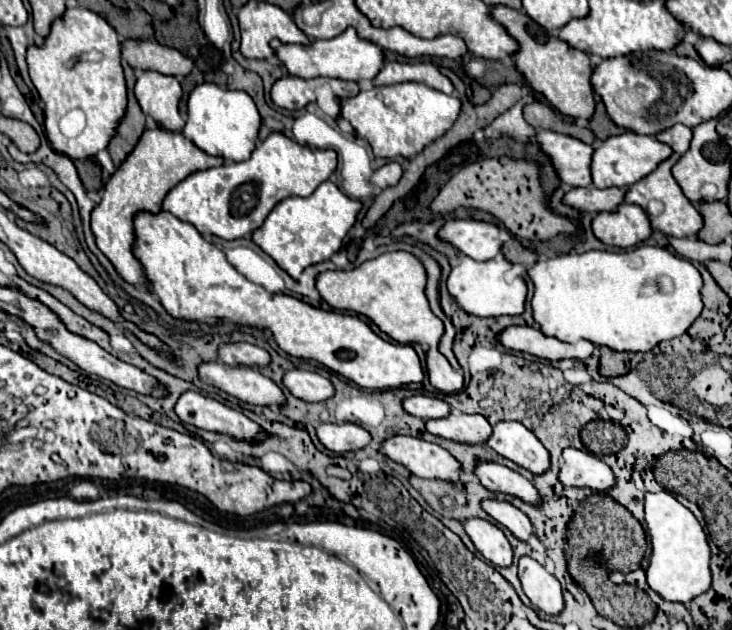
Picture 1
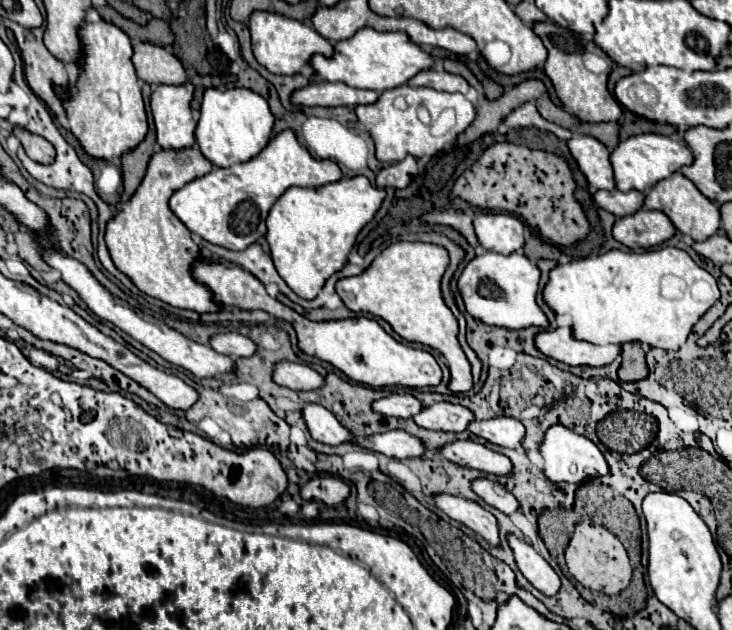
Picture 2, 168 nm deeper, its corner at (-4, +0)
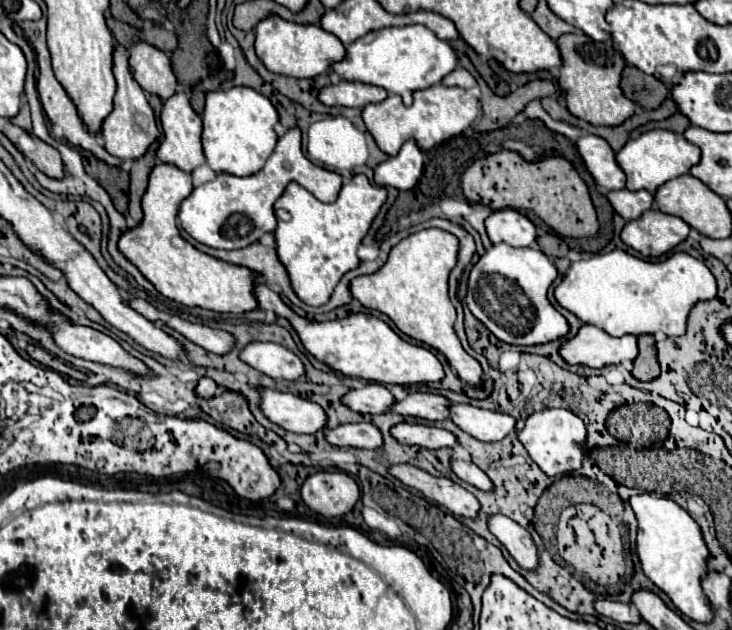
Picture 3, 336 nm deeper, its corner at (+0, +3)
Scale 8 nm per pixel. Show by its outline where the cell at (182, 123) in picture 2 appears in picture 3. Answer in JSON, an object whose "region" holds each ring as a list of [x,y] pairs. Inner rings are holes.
{"region":[[[184,91],[174,93],[172,97],[162,101],[162,113],[160,123],[164,131],[164,139],[156,149],[156,155],[164,163],[172,163],[184,171],[194,171],[198,165],[204,163],[204,153],[200,145],[200,133],[202,133],[202,119],[196,115],[196,111],[190,107],[188,95]]]}

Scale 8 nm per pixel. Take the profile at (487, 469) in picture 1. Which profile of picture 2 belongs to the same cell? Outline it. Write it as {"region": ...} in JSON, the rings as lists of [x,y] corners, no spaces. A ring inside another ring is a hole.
{"region":[[[456,440],[456,442],[444,444],[438,452],[454,464],[476,468],[488,474],[502,476],[512,472],[512,462],[504,454],[492,452],[486,446],[472,440]]]}

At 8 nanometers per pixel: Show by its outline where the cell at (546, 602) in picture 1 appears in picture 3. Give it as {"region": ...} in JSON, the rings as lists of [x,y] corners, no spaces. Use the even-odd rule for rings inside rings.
{"region":[[[492,515],[488,519],[488,527],[492,535],[506,547],[506,551],[514,557],[514,561],[526,569],[526,571],[536,571],[540,561],[538,561],[538,551],[536,545],[530,537],[530,533],[520,527],[516,521],[504,517],[504,515]]]}

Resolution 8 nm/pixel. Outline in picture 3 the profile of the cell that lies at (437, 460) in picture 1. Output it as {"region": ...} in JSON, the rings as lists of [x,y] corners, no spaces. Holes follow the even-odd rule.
{"region":[[[350,423],[326,431],[326,439],[336,447],[360,447],[360,449],[378,449],[384,439],[380,429],[372,423]]]}

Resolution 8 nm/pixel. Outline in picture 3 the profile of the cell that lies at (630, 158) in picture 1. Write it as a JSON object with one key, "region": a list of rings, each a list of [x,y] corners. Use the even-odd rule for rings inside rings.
{"region":[[[652,129],[642,133],[638,139],[628,139],[626,145],[616,153],[616,161],[626,173],[626,189],[638,191],[646,189],[654,193],[658,185],[666,183],[668,179],[680,177],[690,171],[700,161],[700,149],[686,141],[680,133],[664,131],[664,129]]]}

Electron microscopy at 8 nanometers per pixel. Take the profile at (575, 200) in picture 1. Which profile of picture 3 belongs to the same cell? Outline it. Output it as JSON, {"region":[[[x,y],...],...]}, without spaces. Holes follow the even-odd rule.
{"region":[[[628,189],[610,191],[606,197],[614,207],[614,211],[624,221],[638,219],[644,211],[652,209],[652,201],[654,201],[654,195],[650,195],[648,191],[628,191]]]}

